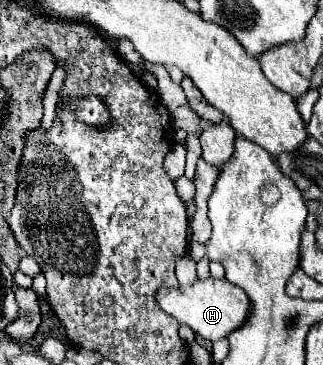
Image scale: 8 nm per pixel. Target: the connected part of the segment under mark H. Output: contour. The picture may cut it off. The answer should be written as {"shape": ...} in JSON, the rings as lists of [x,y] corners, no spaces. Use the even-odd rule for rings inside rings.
{"shape":[[[196,280],[190,288],[172,288],[172,290],[158,290],[158,306],[174,316],[180,324],[190,326],[198,336],[204,340],[216,342],[226,338],[230,332],[238,330],[246,324],[248,314],[252,310],[252,304],[248,302],[248,296],[238,286],[232,286],[228,280]]]}

